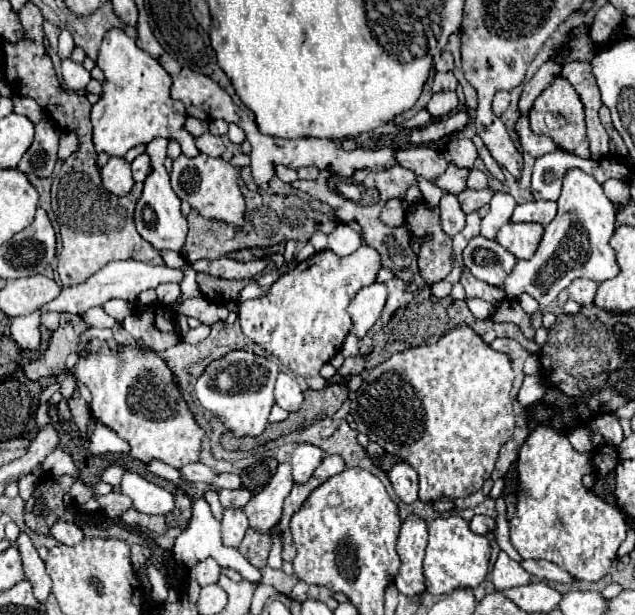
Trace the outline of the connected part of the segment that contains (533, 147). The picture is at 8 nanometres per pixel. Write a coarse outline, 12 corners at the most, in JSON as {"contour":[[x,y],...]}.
{"contour":[[519,116],[515,132],[521,148],[533,158],[557,150],[553,140],[529,130],[529,118]]}

